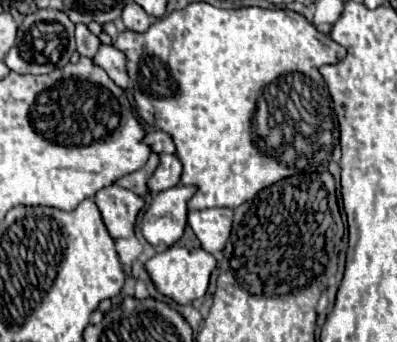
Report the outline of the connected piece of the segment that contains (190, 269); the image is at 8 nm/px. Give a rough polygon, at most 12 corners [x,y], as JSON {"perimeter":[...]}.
{"perimeter":[[172,245],[148,259],[154,287],[178,305],[204,297],[216,259]]}

